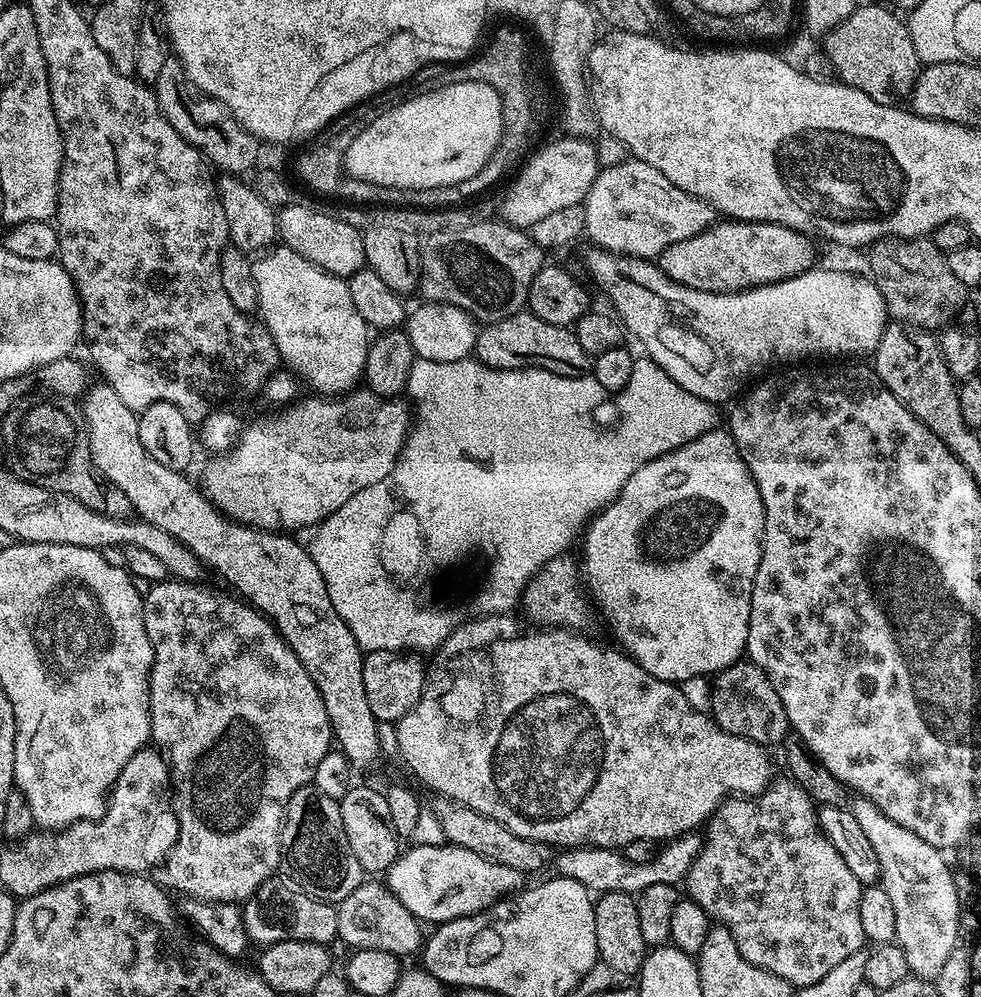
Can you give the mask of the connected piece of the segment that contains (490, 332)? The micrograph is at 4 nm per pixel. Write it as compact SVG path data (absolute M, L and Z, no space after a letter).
M529 310L501 316L481 327L476 334L474 356L492 368L541 368L559 376L583 376L590 368L590 353L579 344L571 327L551 325Z

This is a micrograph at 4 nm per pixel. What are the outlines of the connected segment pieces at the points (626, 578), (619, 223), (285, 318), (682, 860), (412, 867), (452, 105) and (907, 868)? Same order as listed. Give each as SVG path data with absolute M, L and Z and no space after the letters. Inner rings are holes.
M709 430L694 438L688 444L678 446L672 452L662 454L650 462L646 462L622 486L622 490L607 508L601 508L591 517L587 525L588 537L584 540L584 560L582 559L582 576L586 581L589 593L596 595L600 608L613 620L620 624L624 620L624 612L636 632L628 636L628 644L637 648L634 659L641 668L645 668L654 678L659 680L692 680L695 676L708 676L721 672L745 655L748 646L748 627L750 626L750 598L754 586L754 574L758 574L758 562L764 545L764 503L760 497L758 486L748 472L746 462L736 449L731 432L727 430Z
M635 158L627 159L609 168L601 167L583 203L584 232L595 247L607 248L621 256L658 258L674 242L686 242L686 238L694 238L694 234L712 227L712 205L674 186L654 166Z
M276 247L265 251L259 257L261 260L257 259L253 263L252 273L254 286L258 286L258 312L259 315L264 315L262 323L278 346L283 367L303 383L305 380L316 391L313 393L321 397L336 398L341 394L351 393L361 383L364 375L370 329L366 322L362 322L362 314L358 314L358 309L354 307L354 298L350 298L347 279L314 266L314 262L302 258L302 254L294 250Z
M685 834L669 840L657 851L656 856L643 864L630 862L623 851L615 848L593 848L591 846L568 846L560 856L559 875L568 876L578 882L592 894L621 892L627 896L635 896L637 892L646 890L646 886L655 884L679 885L687 876L690 866L696 861L702 847L701 837L696 834Z
M414 844L411 847L410 849L407 847L395 863L389 867L385 873L384 882L389 891L407 906L413 915L421 921L428 920L429 925L444 924L447 920L483 912L490 905L498 903L500 899L507 898L525 887L525 873L513 870L510 866L502 866L493 860L482 858L482 854L474 854L474 850L434 844Z
M458 82L444 89L413 94L388 112L373 115L364 129L353 135L344 155L344 170L362 182L378 186L426 190L466 182L486 166L503 136L504 97L482 82Z
M857 795L849 803L849 811L862 826L862 834L870 838L874 851L878 854L878 866L882 886L898 914L898 930L895 943L899 944L902 954L906 954L906 966L917 980L935 981L938 970L942 970L946 958L958 947L960 936L960 892L956 880L944 861L945 853L922 842L918 834L898 826L874 802Z

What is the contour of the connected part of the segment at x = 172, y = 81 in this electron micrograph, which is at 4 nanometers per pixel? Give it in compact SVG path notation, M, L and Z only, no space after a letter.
M169 58L162 65L154 91L166 122L170 122L170 126L174 126L174 130L178 130L178 134L182 134L190 146L197 148L214 168L222 168L220 170L223 173L240 178L245 175L243 172L250 171L259 162L262 141L253 132L243 128L226 105L211 98L198 98L179 60Z

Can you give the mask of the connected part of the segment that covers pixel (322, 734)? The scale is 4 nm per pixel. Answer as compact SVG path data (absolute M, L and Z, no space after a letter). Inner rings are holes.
M169 578L153 583L151 587L149 587L152 589L150 589L149 592L145 591L142 596L144 601L146 638L150 638L150 642L152 643L152 675L148 678L148 709L150 710L150 722L152 723L152 735L150 740L157 749L163 750L166 753L166 759L170 769L170 780L174 785L174 794L176 790L176 845L168 852L168 861L164 864L164 872L155 873L154 879L157 884L163 886L165 889L173 890L172 888L178 888L180 891L186 892L184 894L193 900L210 900L214 904L235 905L237 902L247 900L254 890L258 890L258 886L262 886L262 882L266 882L268 876L273 875L273 873L279 869L276 867L281 867L282 849L280 847L280 828L284 824L284 811L286 810L286 806L295 792L300 788L307 788L313 783L315 768L318 766L318 762L322 756L326 755L333 747L334 737L332 735L332 723L326 714L326 706L322 702L322 694L318 690L318 686L312 680L312 675L304 669L302 662L294 654L294 650L290 650L288 643L281 638L280 632L276 629L276 625L273 624L264 613L257 612L251 604L245 602L243 599L237 598L232 594L223 596L220 592L211 592L208 588L199 588L200 586L201 585L196 582L185 582L175 578Z

